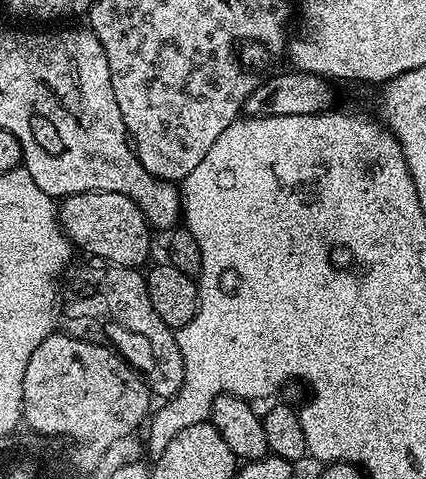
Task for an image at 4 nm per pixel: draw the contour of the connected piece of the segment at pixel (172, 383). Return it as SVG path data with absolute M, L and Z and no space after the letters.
M93 257L85 262L72 277L76 298L66 302L65 305L63 302L62 305L65 325L63 328L71 336L83 338L91 321L96 325L102 324L103 321L117 321L122 328L145 337L149 347L152 348L152 357L156 360L156 382L154 380L151 382L151 392L160 399L175 397L184 385L182 351L178 351L174 330L166 323L162 323L158 311L154 311L154 303L150 303L145 274L139 268L116 265L113 261L103 261L100 257Z

